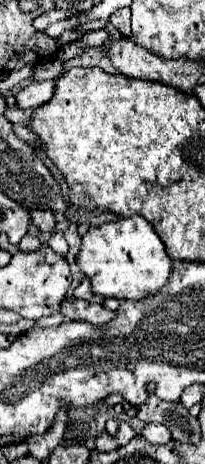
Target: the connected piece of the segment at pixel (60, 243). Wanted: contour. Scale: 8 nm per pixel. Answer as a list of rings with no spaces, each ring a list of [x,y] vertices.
[[[54,232],[54,234],[50,236],[50,240],[48,240],[48,246],[50,246],[54,252],[58,252],[60,256],[66,256],[66,254],[68,254],[68,244],[66,244],[62,232]]]

